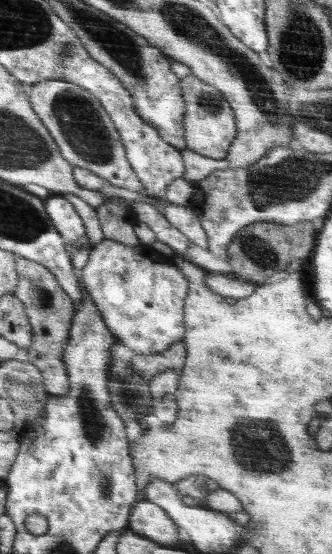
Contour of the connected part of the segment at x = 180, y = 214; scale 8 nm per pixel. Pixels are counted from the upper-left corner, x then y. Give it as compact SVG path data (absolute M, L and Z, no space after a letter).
M165 199L158 200L157 203L163 209L165 219L183 233L190 243L199 245L203 249L208 249L205 230L201 227L201 222L189 205L175 205L174 203L166 202Z

